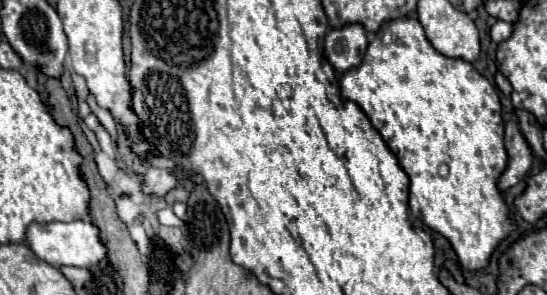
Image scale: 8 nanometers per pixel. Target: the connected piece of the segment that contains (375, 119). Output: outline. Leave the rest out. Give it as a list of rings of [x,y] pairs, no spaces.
[[[412,17],[386,21],[370,45],[360,25],[332,29],[324,39],[324,55],[338,73],[344,73],[340,79],[342,97],[354,101],[366,113],[410,177],[410,213],[452,243],[462,267],[486,267],[494,247],[516,227],[496,189],[496,179],[506,169],[506,149],[502,143],[504,123],[496,89],[468,61],[440,55],[428,43],[418,19]]]

